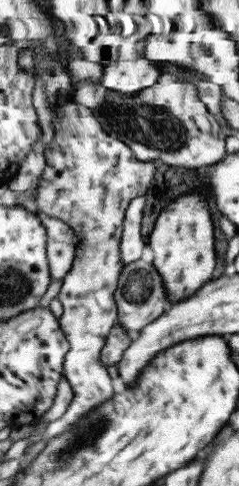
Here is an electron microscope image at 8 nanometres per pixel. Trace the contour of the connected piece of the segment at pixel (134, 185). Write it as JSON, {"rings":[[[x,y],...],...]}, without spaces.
{"rings":[[[73,100],[58,106],[53,126],[53,140],[45,149],[47,166],[33,200],[38,211],[71,225],[79,239],[72,269],[63,279],[57,295],[63,305],[59,320],[70,343],[65,378],[74,396],[63,416],[47,424],[43,432],[38,434],[38,425],[32,425],[30,435],[34,434],[28,437],[28,447],[37,441],[64,435],[84,416],[115,396],[114,383],[101,354],[120,318],[116,295],[126,266],[121,250],[124,219],[132,199],[149,194],[158,170],[154,162],[142,162],[129,144],[111,136],[87,105]]]}

